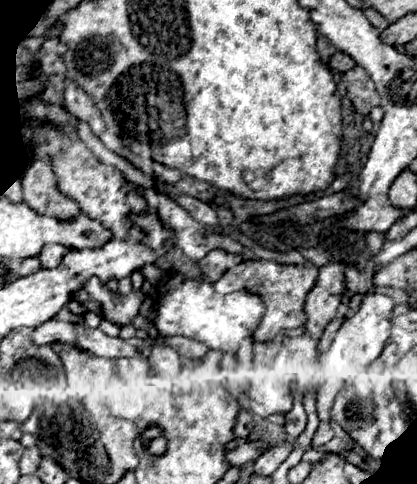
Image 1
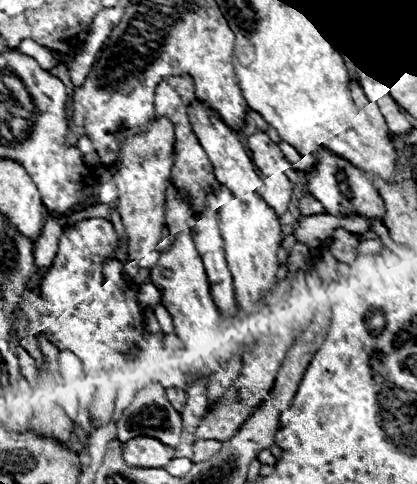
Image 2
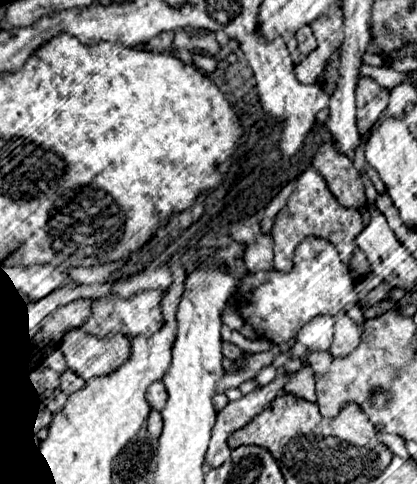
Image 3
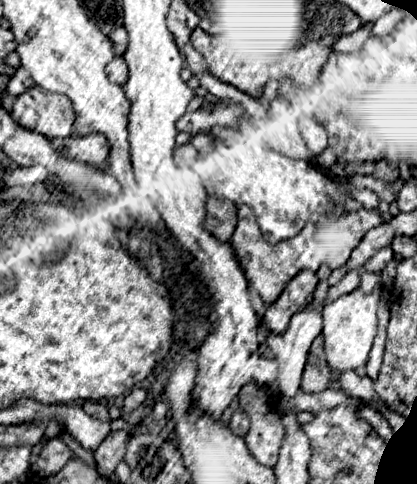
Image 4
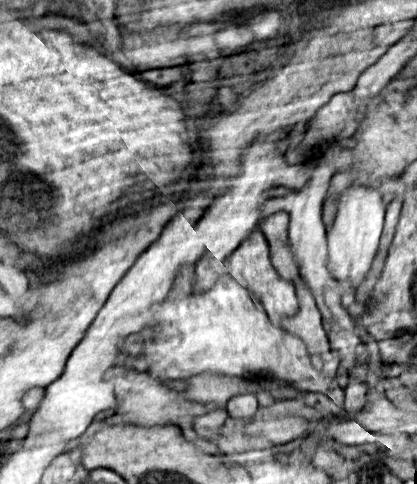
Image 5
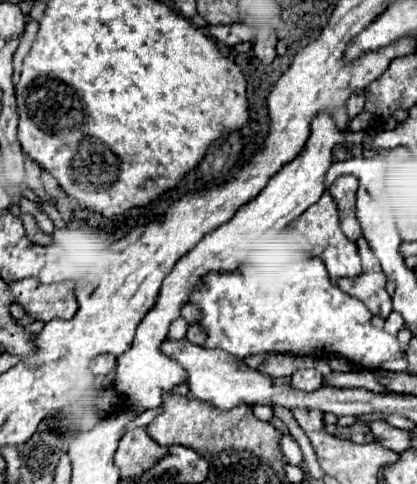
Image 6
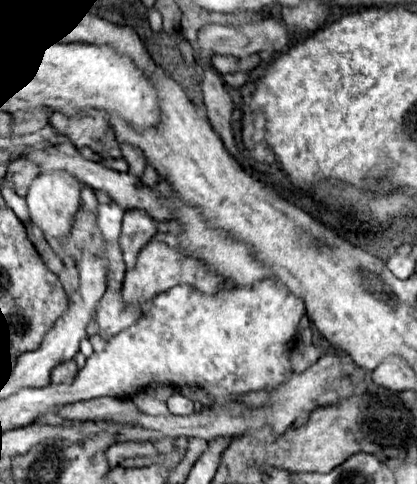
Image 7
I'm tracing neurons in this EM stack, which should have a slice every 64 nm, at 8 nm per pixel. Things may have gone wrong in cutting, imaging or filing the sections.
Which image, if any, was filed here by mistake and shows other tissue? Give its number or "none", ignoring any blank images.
2

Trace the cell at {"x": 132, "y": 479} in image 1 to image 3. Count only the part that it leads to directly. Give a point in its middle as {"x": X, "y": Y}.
{"x": 394, "y": 443}

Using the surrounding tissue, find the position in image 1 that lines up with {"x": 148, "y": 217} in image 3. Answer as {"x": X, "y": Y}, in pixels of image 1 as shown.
{"x": 187, "y": 151}

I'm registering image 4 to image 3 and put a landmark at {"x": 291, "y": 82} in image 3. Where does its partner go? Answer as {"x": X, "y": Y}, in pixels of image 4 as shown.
{"x": 232, "y": 387}

